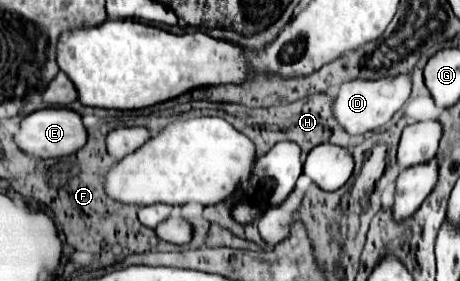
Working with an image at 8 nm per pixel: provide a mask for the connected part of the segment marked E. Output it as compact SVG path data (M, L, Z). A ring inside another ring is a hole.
M40 109L32 115L24 117L20 123L20 133L16 135L16 143L22 151L34 157L64 157L74 155L78 149L82 149L88 141L86 127L82 123L82 117L72 109Z

